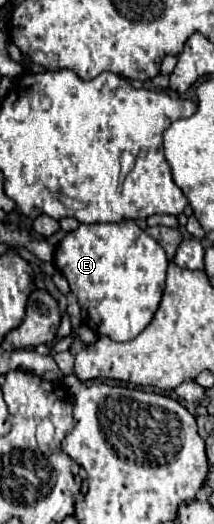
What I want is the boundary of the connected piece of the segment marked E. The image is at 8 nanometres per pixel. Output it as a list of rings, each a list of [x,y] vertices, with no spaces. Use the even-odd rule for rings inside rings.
[[[135,221],[79,225],[55,249],[55,269],[69,281],[81,305],[83,323],[117,343],[135,339],[153,319],[167,279],[167,255]]]

